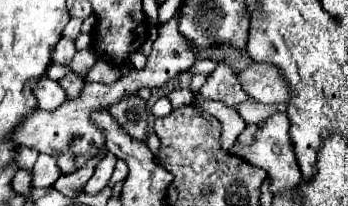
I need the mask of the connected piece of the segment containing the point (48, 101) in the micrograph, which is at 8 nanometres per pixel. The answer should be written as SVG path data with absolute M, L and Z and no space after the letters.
M42 76L38 80L38 84L34 88L34 96L38 98L40 110L50 110L50 112L56 110L56 108L60 108L66 102L64 88L58 82L50 80L48 76Z

